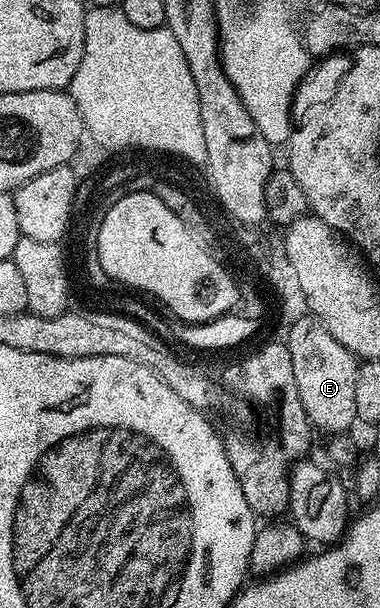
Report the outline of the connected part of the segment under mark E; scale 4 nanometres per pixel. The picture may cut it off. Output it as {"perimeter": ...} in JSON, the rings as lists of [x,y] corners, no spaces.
{"perimeter":[[[305,315],[286,328],[286,343],[290,358],[294,358],[294,383],[298,386],[298,398],[302,398],[302,410],[317,433],[344,434],[352,423],[357,423],[354,390],[358,357],[326,326],[311,315]]]}

